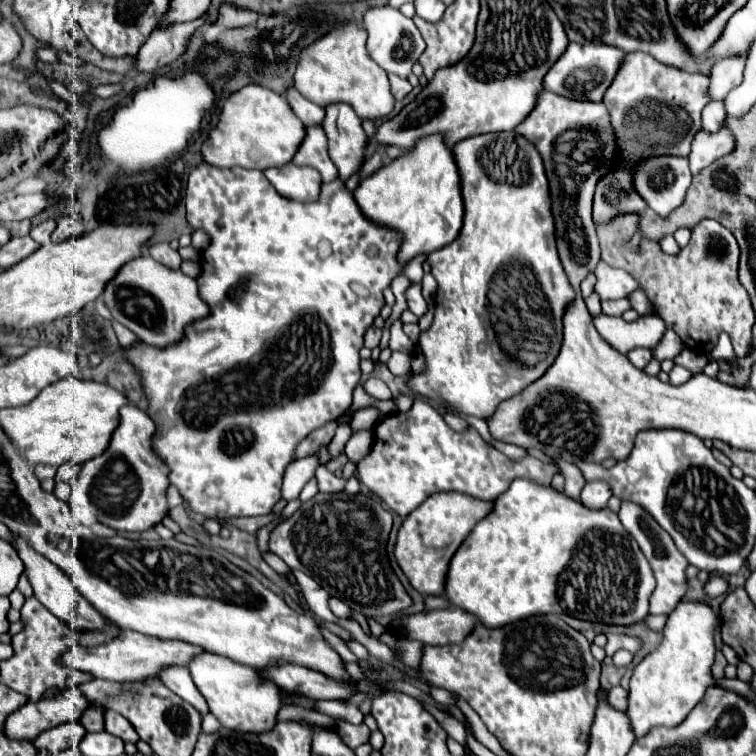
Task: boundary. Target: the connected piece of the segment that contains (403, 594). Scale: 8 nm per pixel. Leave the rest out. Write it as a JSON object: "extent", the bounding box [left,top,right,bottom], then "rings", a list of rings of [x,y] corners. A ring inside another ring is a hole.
{"extent":[270,492,412,616],"rings":[[[346,492],[338,494],[318,494],[316,498],[302,504],[300,510],[292,514],[284,524],[278,524],[270,534],[270,550],[278,554],[288,568],[302,570],[304,574],[312,576],[322,588],[328,590],[330,596],[342,598],[354,610],[362,612],[364,616],[394,616],[400,614],[404,608],[412,604],[408,592],[392,572],[386,556],[386,542],[392,528],[392,514],[374,498],[356,494],[348,496]]]}

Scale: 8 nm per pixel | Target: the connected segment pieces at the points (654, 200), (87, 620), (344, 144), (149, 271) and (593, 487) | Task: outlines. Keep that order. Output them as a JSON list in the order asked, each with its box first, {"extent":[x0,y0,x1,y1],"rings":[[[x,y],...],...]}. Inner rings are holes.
[{"extent":[634,158,692,218],"rings":[[[652,158],[642,162],[634,170],[634,182],[650,208],[666,218],[684,202],[692,182],[688,158]]]},{"extent":[12,534,104,630],"rings":[[[12,534],[14,538],[14,548],[20,556],[20,560],[24,562],[24,574],[28,576],[32,588],[34,588],[34,596],[60,620],[64,620],[66,624],[70,624],[74,630],[98,630],[104,626],[104,618],[102,614],[82,596],[78,594],[78,590],[74,588],[72,580],[68,578],[68,574],[64,574],[64,570],[60,570],[58,566],[54,566],[48,558],[44,558],[42,554],[38,554],[32,546],[28,546],[28,540],[22,536]]]},{"extent":[324,104,368,182],"rings":[[[332,104],[326,106],[324,132],[328,136],[330,158],[338,166],[339,178],[346,182],[364,160],[364,148],[368,136],[362,130],[362,120],[356,118],[352,106]]]},{"extent":[102,254,210,346],"rings":[[[148,254],[126,262],[118,270],[118,274],[106,284],[102,298],[114,320],[130,328],[140,340],[152,346],[168,346],[180,340],[186,324],[204,318],[210,312],[198,296],[198,286],[194,278],[156,262]]]},{"extent":[580,480,612,510],"rings":[[[596,480],[596,482],[588,482],[588,484],[584,486],[584,490],[582,490],[582,494],[580,494],[580,502],[582,502],[586,508],[598,510],[598,508],[604,508],[604,506],[608,504],[610,496],[612,496],[610,486],[608,486],[606,482]]]}]

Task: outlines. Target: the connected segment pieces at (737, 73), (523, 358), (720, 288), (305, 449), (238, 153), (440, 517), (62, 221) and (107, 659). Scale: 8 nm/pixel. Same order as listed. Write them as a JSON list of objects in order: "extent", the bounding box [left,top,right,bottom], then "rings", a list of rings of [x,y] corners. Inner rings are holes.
[{"extent":[708,56,744,100],"rings":[[[744,56],[718,60],[712,66],[712,72],[708,76],[710,78],[710,86],[708,86],[710,100],[724,100],[726,94],[742,82],[742,70],[744,70]]]},{"extent":[406,132,574,420],"rings":[[[496,132],[466,138],[458,142],[452,152],[460,170],[464,226],[452,244],[428,254],[432,276],[438,280],[438,292],[434,296],[436,318],[432,326],[418,336],[424,370],[412,374],[406,384],[414,394],[434,400],[450,414],[486,420],[502,398],[518,394],[554,362],[562,344],[564,306],[574,298],[574,290],[558,260],[548,180],[540,154],[532,142],[516,132]],[[522,334],[542,334],[542,344],[528,340]]]},{"extent":[596,214,754,356],"rings":[[[632,214],[606,226],[596,226],[602,260],[612,268],[626,270],[638,280],[652,304],[652,314],[660,316],[666,328],[674,330],[690,350],[710,352],[716,346],[718,334],[728,332],[736,356],[750,354],[754,310],[748,292],[738,280],[740,248],[734,234],[718,220],[702,220],[692,228],[688,246],[684,246],[678,254],[666,254],[658,242],[646,238],[636,250],[628,248],[626,240],[632,238],[634,228],[636,216]]]},{"extent":[294,422,338,460],"rings":[[[328,422],[326,426],[312,430],[312,432],[300,442],[300,446],[296,448],[294,460],[296,460],[296,458],[302,458],[302,456],[308,456],[308,454],[314,454],[320,446],[326,446],[326,444],[332,440],[332,436],[334,436],[336,426],[338,426],[336,422]]]},{"extent":[202,84,304,170],"rings":[[[248,84],[230,94],[224,102],[216,128],[208,132],[208,138],[202,144],[202,158],[216,168],[240,166],[246,170],[266,170],[290,162],[302,138],[304,124],[292,112],[288,102],[268,88]]]},{"extent":[394,492,492,596],"rings":[[[460,492],[432,494],[412,514],[408,514],[398,530],[394,556],[414,590],[422,596],[442,596],[446,568],[458,546],[472,528],[492,510],[492,502],[484,502]]]},{"extent":[52,216,84,242],"rings":[[[60,216],[58,226],[52,232],[52,240],[62,242],[62,240],[68,240],[68,238],[80,236],[80,234],[84,234],[84,226],[78,220],[74,220],[72,216]]]},{"extent":[62,630,206,682],"rings":[[[122,630],[116,640],[98,648],[72,646],[62,656],[62,662],[74,670],[86,670],[96,678],[114,680],[114,682],[134,682],[134,680],[158,676],[168,666],[188,666],[194,656],[204,652],[206,650],[202,646],[194,646],[182,640],[162,640],[162,638],[140,634],[136,630]]]}]

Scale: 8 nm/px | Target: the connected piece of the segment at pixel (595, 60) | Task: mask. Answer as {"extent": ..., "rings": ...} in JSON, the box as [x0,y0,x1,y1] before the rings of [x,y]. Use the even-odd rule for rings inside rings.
{"extent":[544,42,624,102],"rings":[[[570,42],[566,52],[558,58],[558,62],[544,76],[544,90],[550,90],[554,94],[560,94],[560,96],[566,96],[572,100],[602,102],[602,96],[604,96],[606,88],[612,84],[612,78],[616,74],[616,66],[620,66],[622,56],[624,56],[624,52],[620,48],[614,48],[608,44]],[[576,70],[578,70],[578,86],[576,86]]]}

